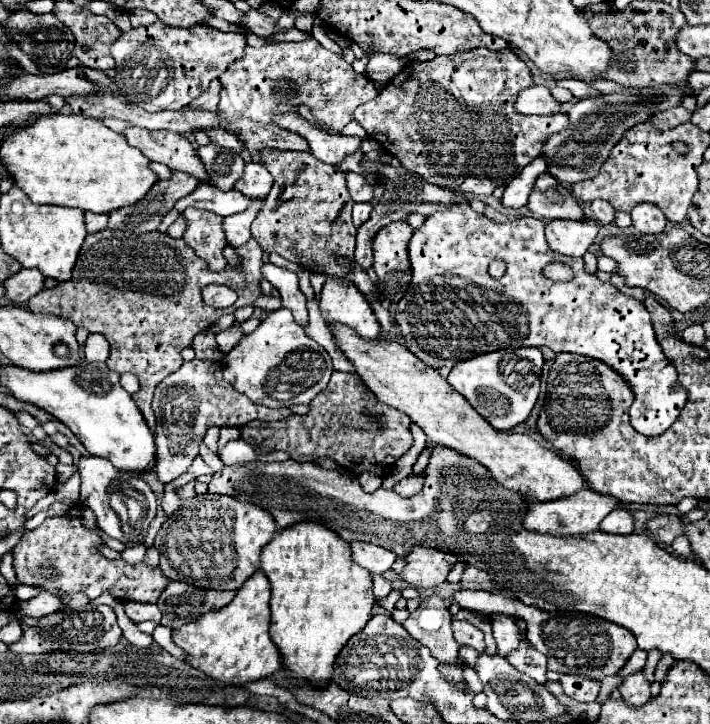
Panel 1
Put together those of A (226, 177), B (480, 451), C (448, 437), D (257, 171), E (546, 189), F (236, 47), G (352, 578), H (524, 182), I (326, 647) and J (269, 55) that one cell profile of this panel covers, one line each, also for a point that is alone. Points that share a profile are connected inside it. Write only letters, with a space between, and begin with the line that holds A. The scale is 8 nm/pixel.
A
B C
D
E
F
G I
H
J

